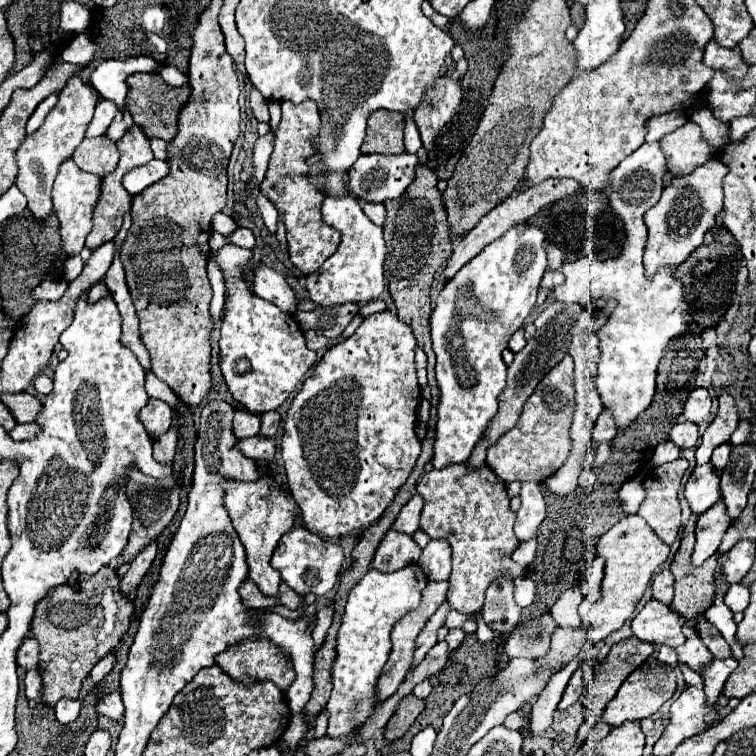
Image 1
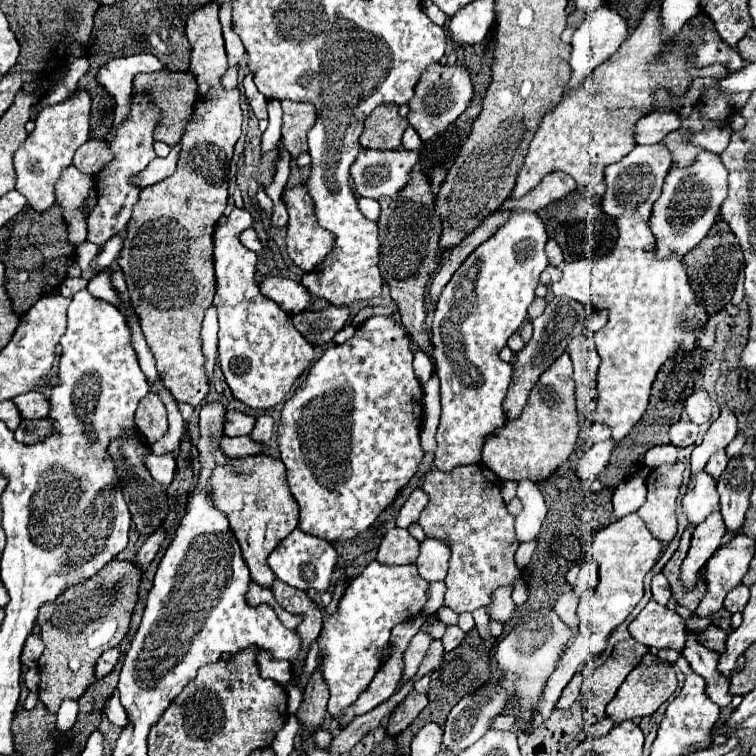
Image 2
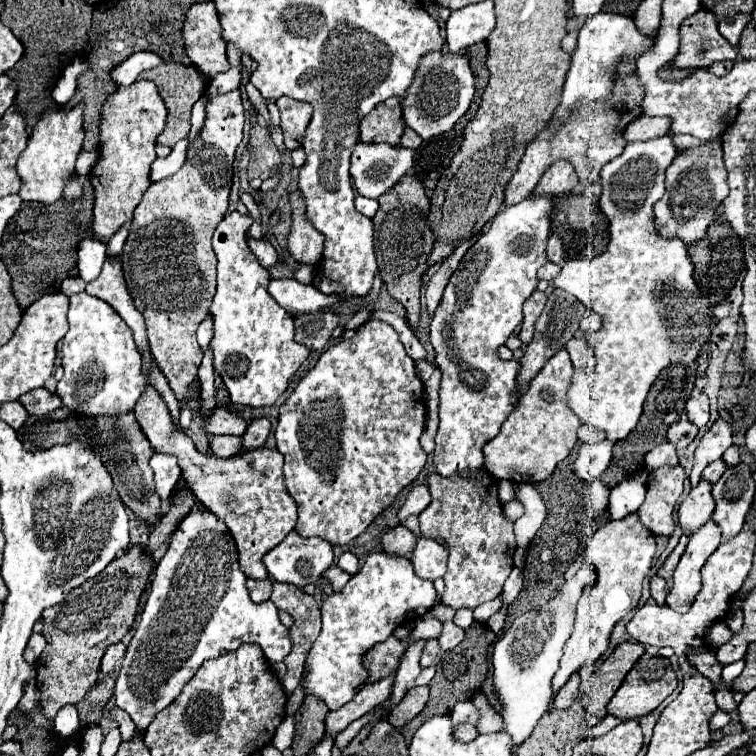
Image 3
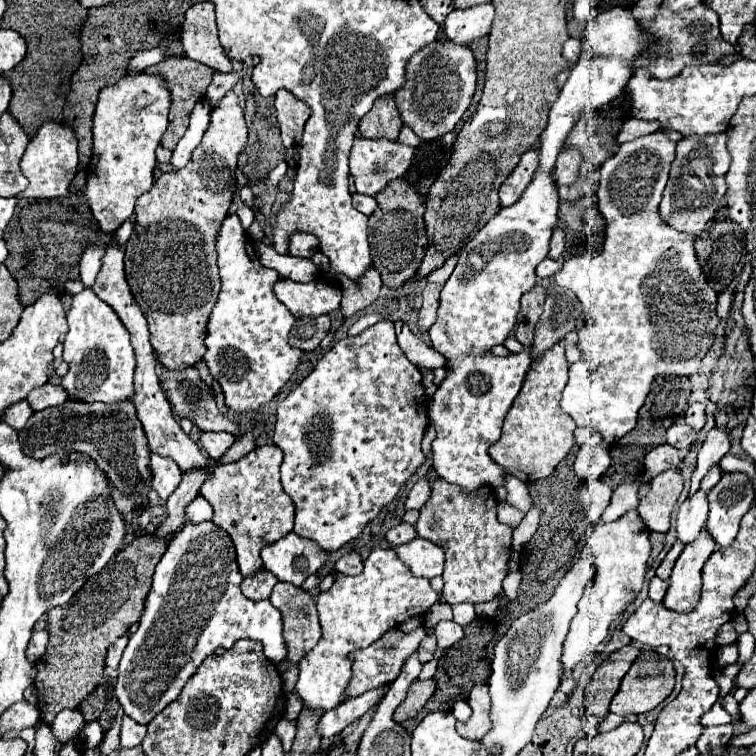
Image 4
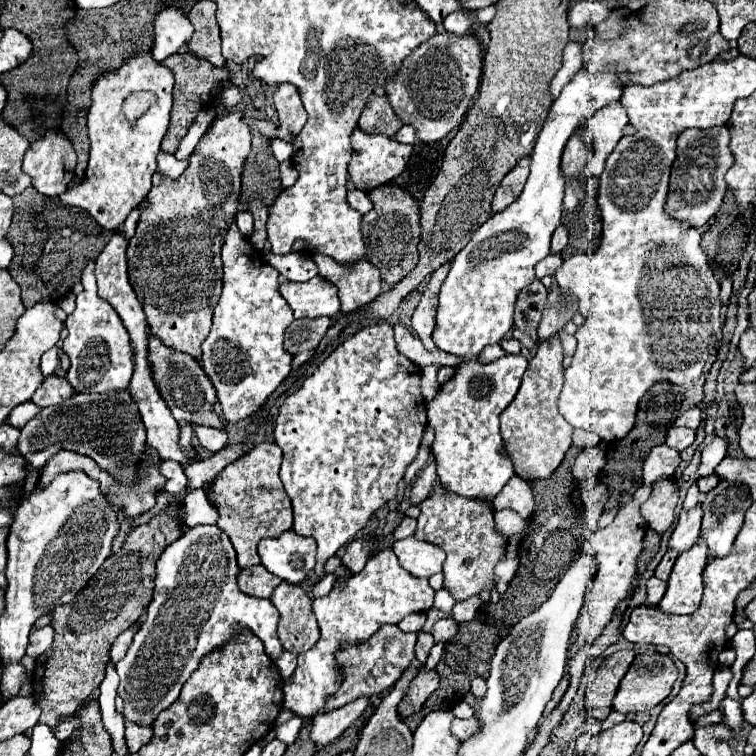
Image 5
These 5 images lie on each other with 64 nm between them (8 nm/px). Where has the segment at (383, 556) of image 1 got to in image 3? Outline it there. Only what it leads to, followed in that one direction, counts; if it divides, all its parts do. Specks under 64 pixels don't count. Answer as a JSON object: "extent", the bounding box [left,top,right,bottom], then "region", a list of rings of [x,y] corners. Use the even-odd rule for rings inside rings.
{"extent":[382,526,416,558],"region":[[[396,526],[392,530],[388,530],[382,536],[382,552],[386,554],[394,554],[394,556],[402,556],[402,558],[412,558],[412,550],[416,546],[416,536],[404,528],[404,526]]]}

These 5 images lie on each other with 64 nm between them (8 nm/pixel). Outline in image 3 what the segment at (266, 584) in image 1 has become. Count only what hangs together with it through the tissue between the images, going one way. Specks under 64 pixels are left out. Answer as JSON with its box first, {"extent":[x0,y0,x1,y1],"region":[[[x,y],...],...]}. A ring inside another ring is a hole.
{"extent":[134,384,296,580],"region":[[[150,384],[148,390],[138,400],[134,416],[142,432],[150,440],[152,448],[156,452],[174,454],[182,468],[186,486],[190,486],[194,496],[210,512],[214,512],[218,518],[226,522],[228,530],[236,540],[240,552],[240,566],[244,574],[254,580],[268,578],[270,574],[262,562],[264,554],[270,552],[274,546],[278,546],[296,526],[296,502],[292,500],[292,496],[284,486],[282,454],[278,450],[268,450],[268,448],[248,450],[246,454],[238,454],[228,460],[200,454],[194,442],[182,430],[174,428],[164,400]]]}

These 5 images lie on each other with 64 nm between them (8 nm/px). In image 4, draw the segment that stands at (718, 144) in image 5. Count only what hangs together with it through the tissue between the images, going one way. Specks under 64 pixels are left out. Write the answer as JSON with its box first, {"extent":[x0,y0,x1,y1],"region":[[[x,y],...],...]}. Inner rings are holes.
{"extent":[658,132,730,236],"region":[[[726,132],[708,138],[688,136],[686,140],[680,140],[676,148],[676,158],[670,166],[670,180],[658,206],[660,218],[674,230],[692,236],[698,236],[702,230],[706,230],[708,222],[720,208],[720,200],[728,190],[724,182],[728,166],[730,154],[726,152]]]}

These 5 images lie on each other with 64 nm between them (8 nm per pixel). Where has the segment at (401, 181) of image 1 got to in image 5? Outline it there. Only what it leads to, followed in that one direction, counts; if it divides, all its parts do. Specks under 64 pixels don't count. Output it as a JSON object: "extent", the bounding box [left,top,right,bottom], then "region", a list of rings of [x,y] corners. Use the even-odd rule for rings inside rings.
{"extent":[348,128,412,192],"region":[[[360,128],[354,130],[352,134],[352,160],[348,166],[348,174],[350,180],[354,182],[354,186],[362,192],[370,192],[390,180],[394,180],[396,176],[400,176],[408,164],[408,158],[412,154],[412,146],[410,144],[400,144],[394,138],[388,136],[374,136],[374,134],[366,134]]]}

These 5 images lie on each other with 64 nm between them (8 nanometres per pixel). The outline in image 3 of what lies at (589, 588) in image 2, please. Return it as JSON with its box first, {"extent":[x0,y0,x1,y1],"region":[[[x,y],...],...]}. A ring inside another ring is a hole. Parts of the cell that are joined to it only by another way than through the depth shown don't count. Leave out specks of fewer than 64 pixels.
{"extent":[494,558,596,746],"region":[[[586,558],[572,580],[566,580],[560,594],[538,610],[518,616],[494,646],[494,688],[502,706],[504,732],[520,746],[544,716],[550,704],[550,682],[558,670],[562,648],[574,630],[574,610],[584,590],[596,582],[594,564]]]}

